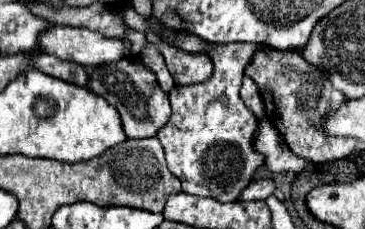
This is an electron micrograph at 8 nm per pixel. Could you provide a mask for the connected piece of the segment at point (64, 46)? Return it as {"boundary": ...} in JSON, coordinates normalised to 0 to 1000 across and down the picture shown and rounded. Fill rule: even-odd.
{"boundary":[[[151,114],[107,166],[107,201],[167,262],[211,271],[233,297],[321,271],[337,253],[332,175],[211,114]]]}

